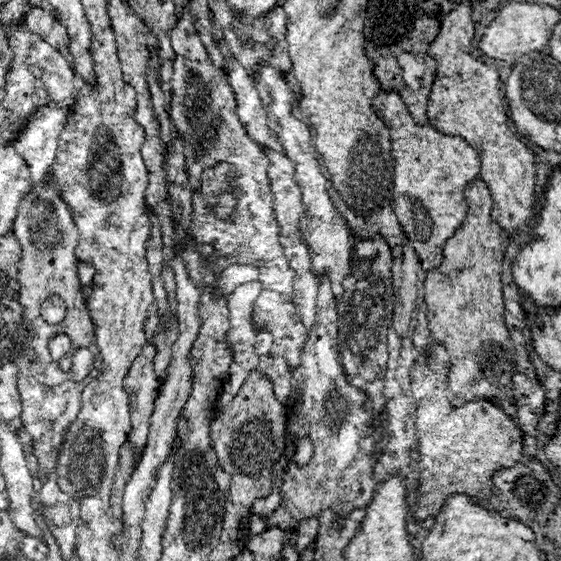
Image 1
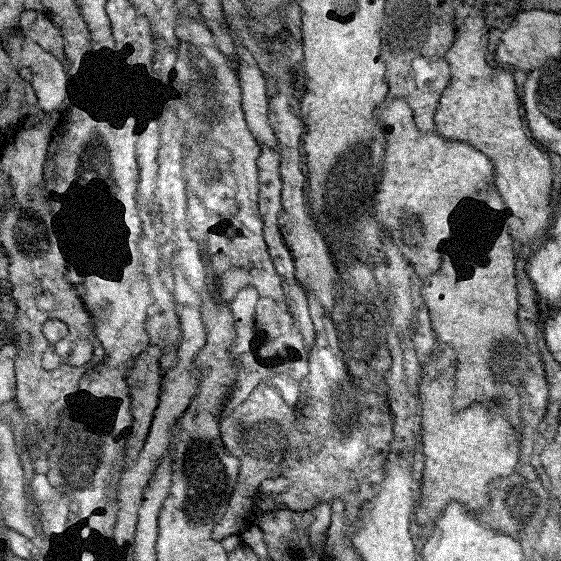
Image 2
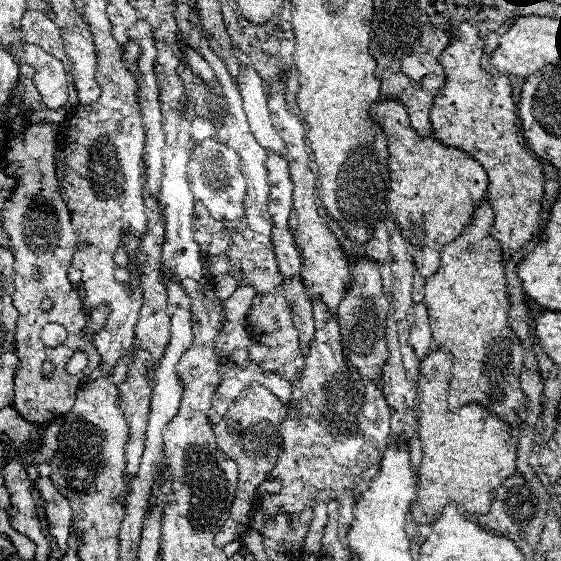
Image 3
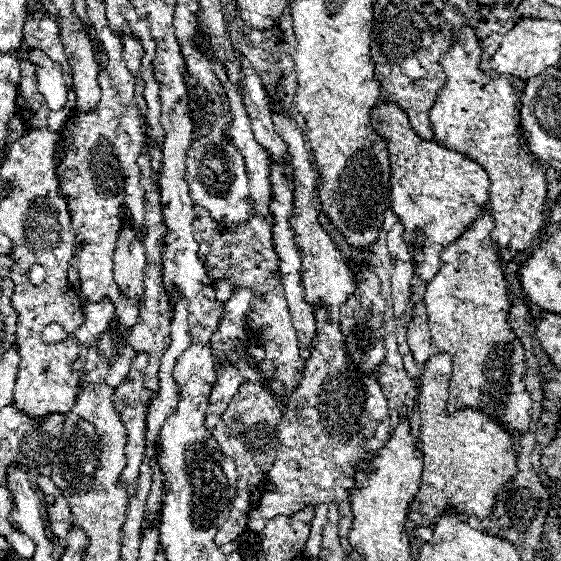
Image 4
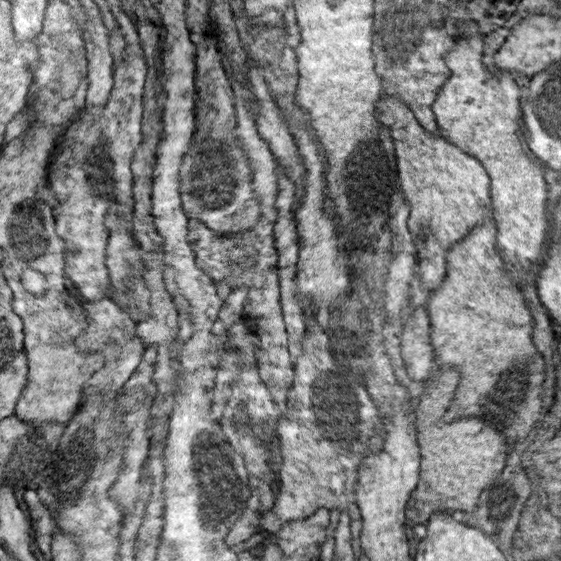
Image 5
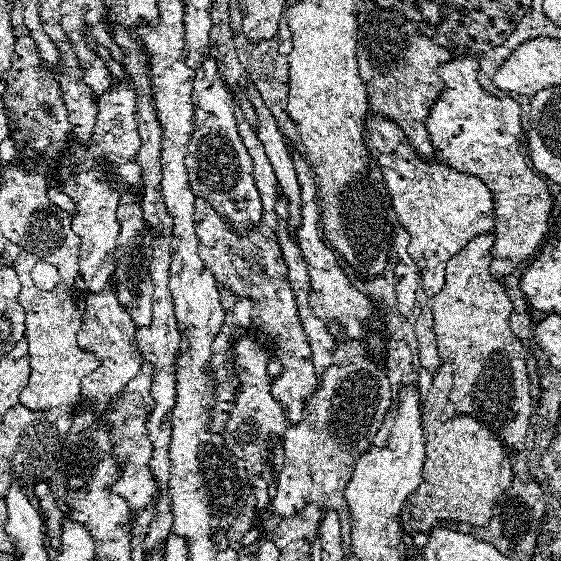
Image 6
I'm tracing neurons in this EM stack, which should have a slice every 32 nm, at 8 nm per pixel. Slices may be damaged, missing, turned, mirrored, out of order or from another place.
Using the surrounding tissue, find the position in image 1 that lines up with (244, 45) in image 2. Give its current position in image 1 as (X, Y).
(233, 58)

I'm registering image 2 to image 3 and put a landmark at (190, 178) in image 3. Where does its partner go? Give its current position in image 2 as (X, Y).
(184, 176)

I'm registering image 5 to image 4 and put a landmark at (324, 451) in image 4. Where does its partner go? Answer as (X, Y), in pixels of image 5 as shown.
(328, 455)

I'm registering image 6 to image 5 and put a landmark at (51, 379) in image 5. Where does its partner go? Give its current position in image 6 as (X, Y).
(52, 368)

